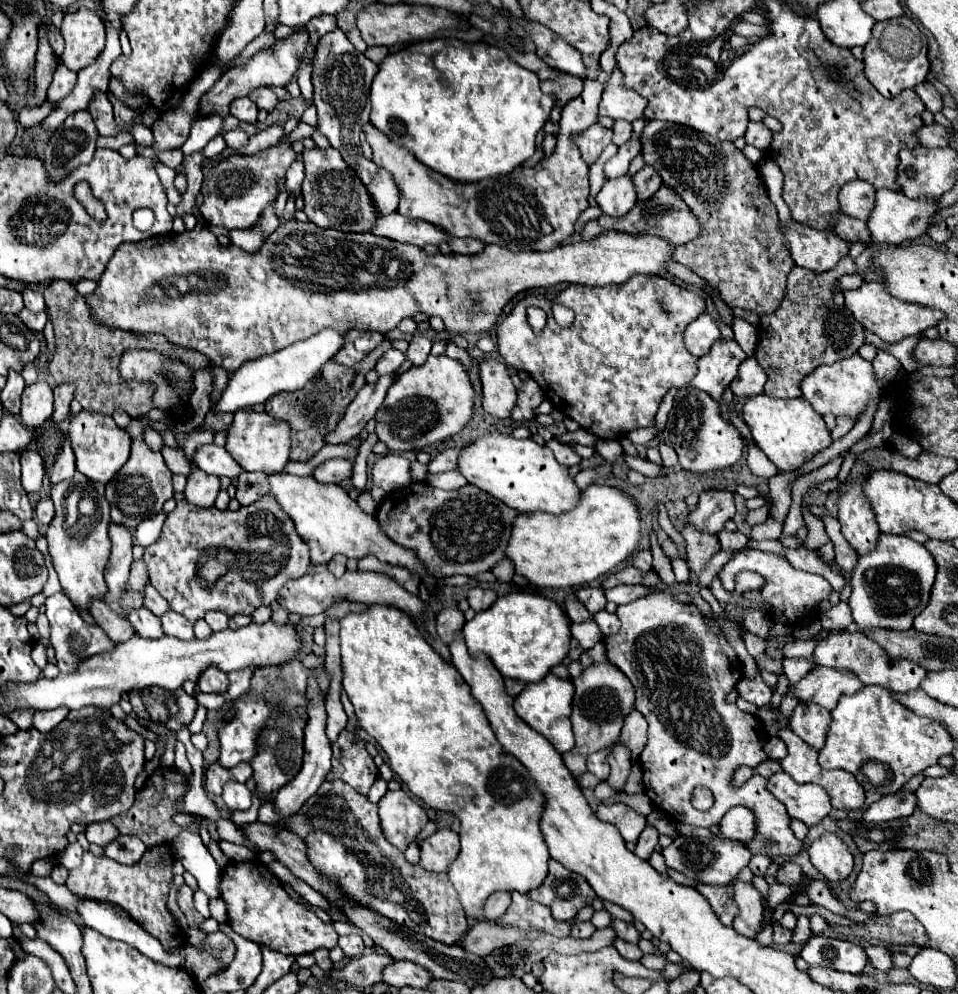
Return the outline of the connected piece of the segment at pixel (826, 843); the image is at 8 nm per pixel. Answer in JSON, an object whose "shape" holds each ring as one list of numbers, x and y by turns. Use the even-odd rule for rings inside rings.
{"shape":[[834,833,822,835,814,841,808,849,812,865,828,879,828,881,842,881,848,879,852,871,852,855,844,841,840,841]]}

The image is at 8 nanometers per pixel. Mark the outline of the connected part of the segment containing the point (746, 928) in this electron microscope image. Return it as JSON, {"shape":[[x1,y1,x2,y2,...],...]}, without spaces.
{"shape":[[734,881,734,887,734,901,740,909,738,917,734,919,734,929,744,937,754,939,762,927,762,897,754,885]]}

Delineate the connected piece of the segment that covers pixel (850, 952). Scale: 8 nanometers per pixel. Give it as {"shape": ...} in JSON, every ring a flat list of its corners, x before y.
{"shape":[[824,935,810,937,804,945,800,957,808,965,816,967,828,967,834,971,846,971,846,973,862,973,868,957,866,951,850,941,840,941]]}

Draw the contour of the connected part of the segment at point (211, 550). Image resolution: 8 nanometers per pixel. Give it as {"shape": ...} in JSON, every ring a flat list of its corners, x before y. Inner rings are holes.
{"shape":[[264,495,260,501,248,507,240,507,238,511,220,511,214,505,208,509,196,509,194,505,188,505,188,501,178,501,176,509,168,513,162,535,144,549,142,559,148,565,150,583,170,603,170,609,184,615,188,621,198,621,212,609,222,611,228,617,252,615,258,607,270,605,282,585,288,579,302,577,310,565,308,545,296,533,292,519,284,513,284,509,280,509,272,495],[218,547,230,549,234,553,246,553,246,573,240,573,232,559,228,561,218,551]]}

